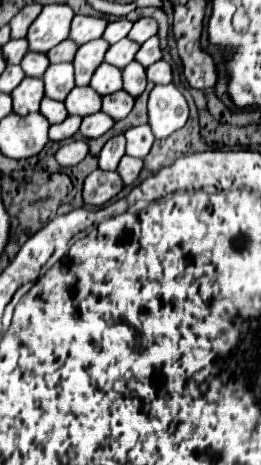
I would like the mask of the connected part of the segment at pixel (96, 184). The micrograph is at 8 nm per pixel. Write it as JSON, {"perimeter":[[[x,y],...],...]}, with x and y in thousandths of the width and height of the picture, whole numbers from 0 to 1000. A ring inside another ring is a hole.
{"perimeter":[[[364,366],[326,387],[318,430],[326,439],[349,439],[349,443],[395,443],[425,426],[441,426],[471,404],[479,404],[479,391],[448,370]]]}

